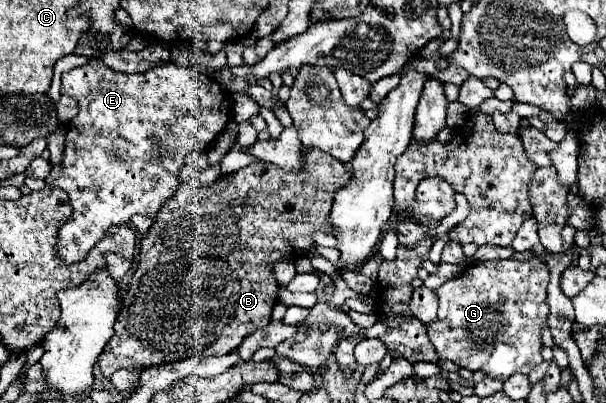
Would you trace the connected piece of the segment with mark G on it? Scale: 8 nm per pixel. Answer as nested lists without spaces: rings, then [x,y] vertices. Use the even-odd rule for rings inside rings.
[[[538,257],[522,263],[498,259],[468,265],[460,277],[448,279],[436,289],[440,297],[438,319],[426,329],[438,355],[470,371],[482,369],[500,381],[512,373],[530,373],[542,363],[540,331],[548,319],[548,279],[546,263]]]

